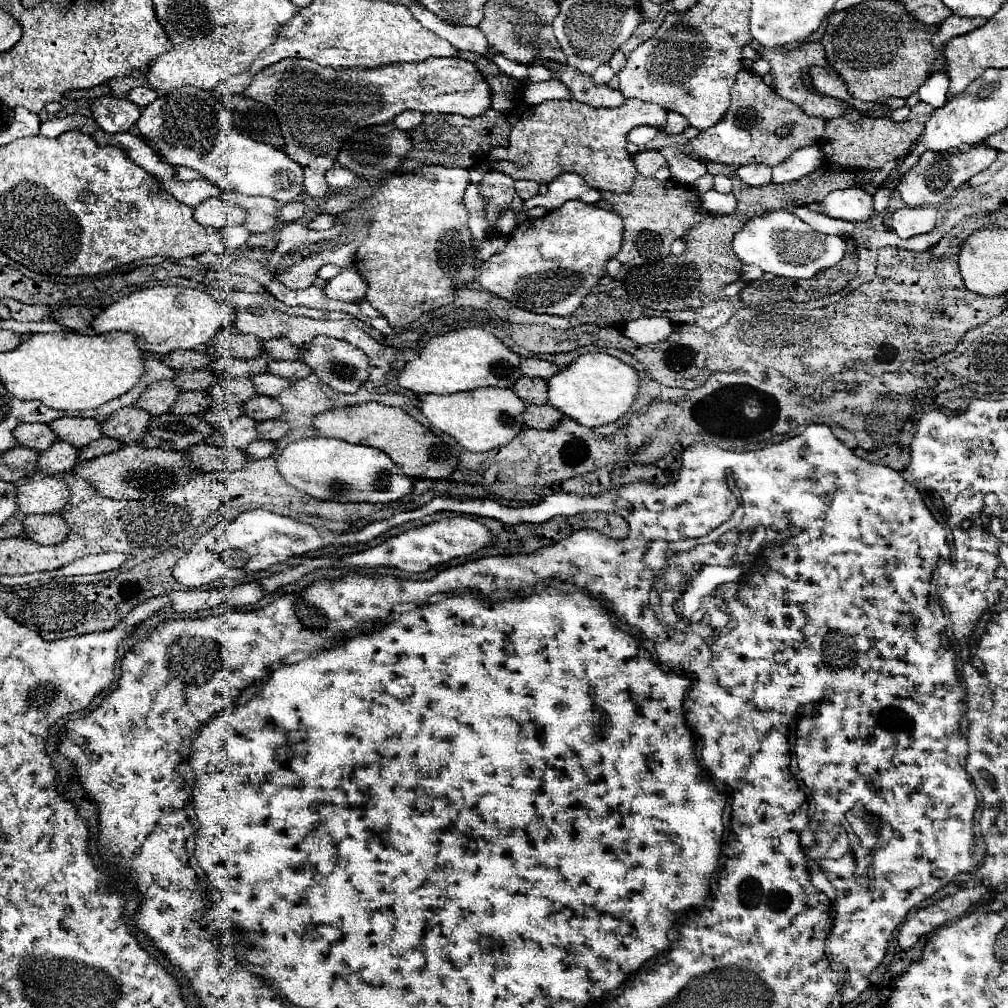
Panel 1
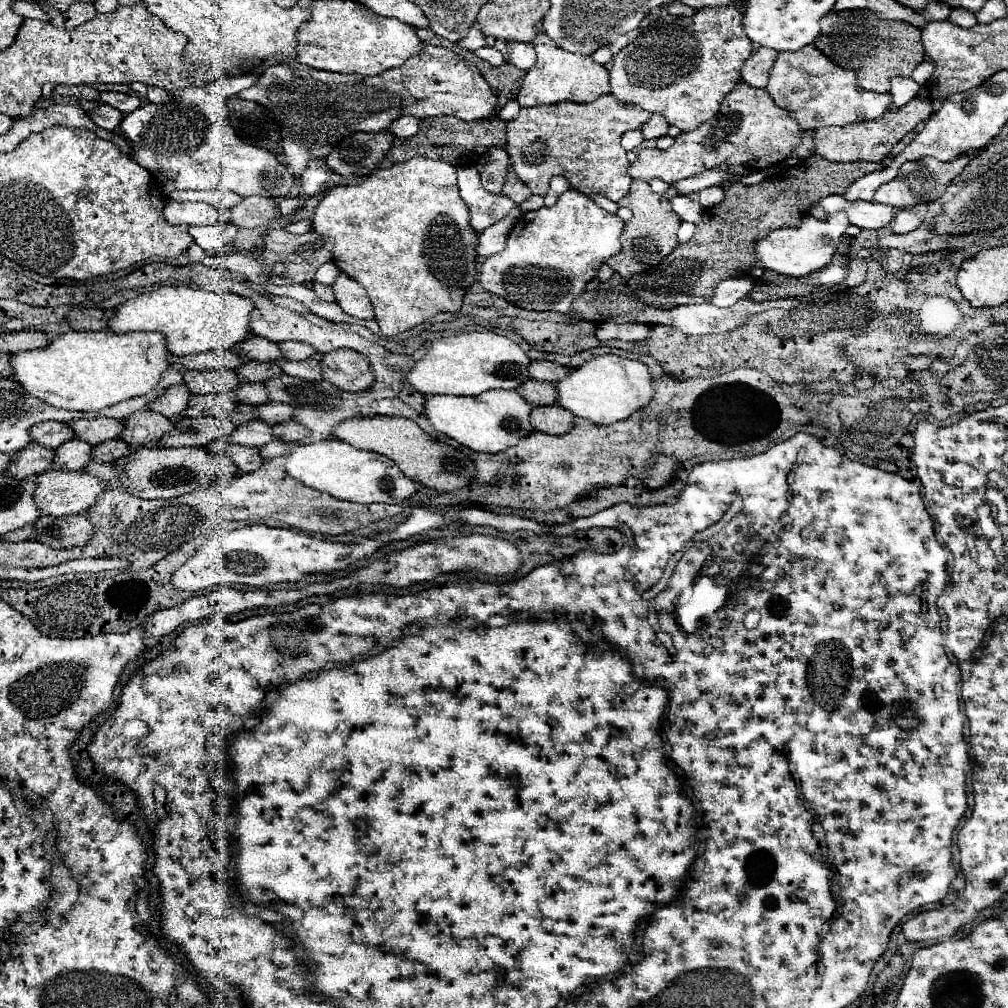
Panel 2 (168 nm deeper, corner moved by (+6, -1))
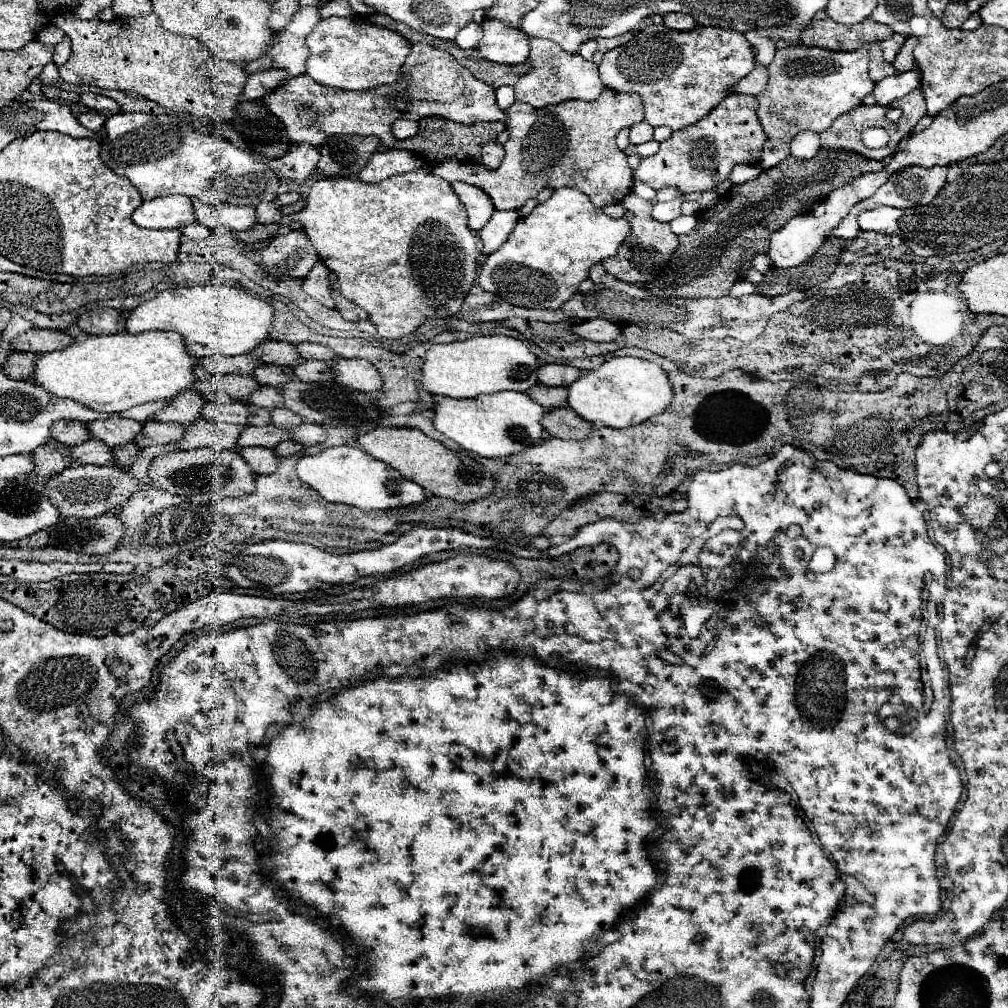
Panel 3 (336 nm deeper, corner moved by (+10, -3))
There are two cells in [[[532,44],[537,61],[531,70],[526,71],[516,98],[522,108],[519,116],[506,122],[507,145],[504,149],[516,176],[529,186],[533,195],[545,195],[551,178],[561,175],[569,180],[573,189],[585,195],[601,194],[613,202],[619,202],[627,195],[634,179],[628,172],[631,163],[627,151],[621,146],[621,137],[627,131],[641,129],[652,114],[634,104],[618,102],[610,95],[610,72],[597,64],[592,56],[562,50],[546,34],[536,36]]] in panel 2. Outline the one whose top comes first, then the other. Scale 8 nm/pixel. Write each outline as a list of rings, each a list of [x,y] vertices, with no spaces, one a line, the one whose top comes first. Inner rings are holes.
[[[546,34],[536,36],[532,44],[537,61],[531,70],[526,71],[523,85],[516,98],[521,107],[561,102],[588,104],[604,95],[610,95],[610,72],[607,72],[603,65],[597,64],[592,56],[562,50]]]
[[[604,95],[588,104],[561,102],[522,107],[519,116],[506,122],[507,145],[504,149],[516,176],[529,186],[533,195],[545,195],[551,178],[561,175],[569,180],[573,189],[585,195],[601,194],[617,203],[627,195],[634,179],[628,172],[631,163],[627,158],[627,151],[621,146],[621,137],[627,131],[641,129],[651,116],[639,106],[618,102],[612,95]]]

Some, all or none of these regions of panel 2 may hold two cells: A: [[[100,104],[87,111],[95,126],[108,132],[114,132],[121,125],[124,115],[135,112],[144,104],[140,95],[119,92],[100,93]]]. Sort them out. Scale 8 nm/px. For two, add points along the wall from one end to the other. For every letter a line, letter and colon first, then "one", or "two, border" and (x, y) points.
A: two, border (100, 103), (112, 105), (124, 114)

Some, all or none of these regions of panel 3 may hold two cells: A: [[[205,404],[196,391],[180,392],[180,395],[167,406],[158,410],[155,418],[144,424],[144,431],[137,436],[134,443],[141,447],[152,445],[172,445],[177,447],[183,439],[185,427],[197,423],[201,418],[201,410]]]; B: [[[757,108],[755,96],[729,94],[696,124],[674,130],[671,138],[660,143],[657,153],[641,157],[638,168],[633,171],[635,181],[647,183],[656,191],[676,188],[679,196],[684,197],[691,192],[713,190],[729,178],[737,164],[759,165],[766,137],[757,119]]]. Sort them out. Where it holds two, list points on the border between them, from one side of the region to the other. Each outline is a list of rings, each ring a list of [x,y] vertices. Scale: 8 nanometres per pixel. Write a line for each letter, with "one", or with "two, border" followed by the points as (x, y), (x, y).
A: two, border (154, 419), (158, 421), (175, 421), (183, 427)
B: one

